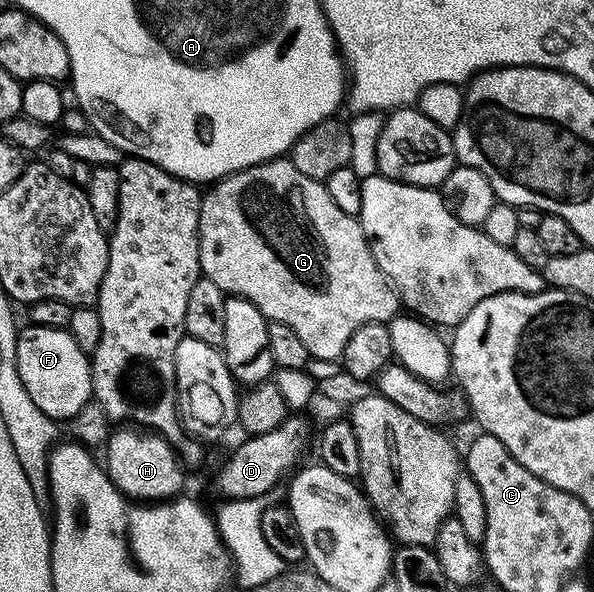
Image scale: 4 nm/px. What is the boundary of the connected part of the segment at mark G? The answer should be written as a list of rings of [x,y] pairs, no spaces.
[[[287,158],[264,160],[250,168],[244,168],[238,172],[230,172],[222,176],[212,185],[210,192],[206,191],[201,198],[201,217],[199,218],[199,254],[201,255],[201,270],[204,279],[215,282],[219,290],[223,290],[229,296],[242,296],[244,300],[250,300],[265,315],[266,320],[283,322],[283,326],[291,326],[295,335],[307,346],[310,357],[315,360],[340,361],[345,354],[347,342],[351,342],[351,334],[359,330],[364,324],[385,324],[398,315],[399,297],[388,278],[379,270],[375,258],[369,249],[367,238],[363,234],[363,226],[360,219],[351,214],[343,214],[335,202],[331,202],[331,194],[327,194],[324,183],[315,178],[307,178],[307,174],[295,170],[295,166]]]

